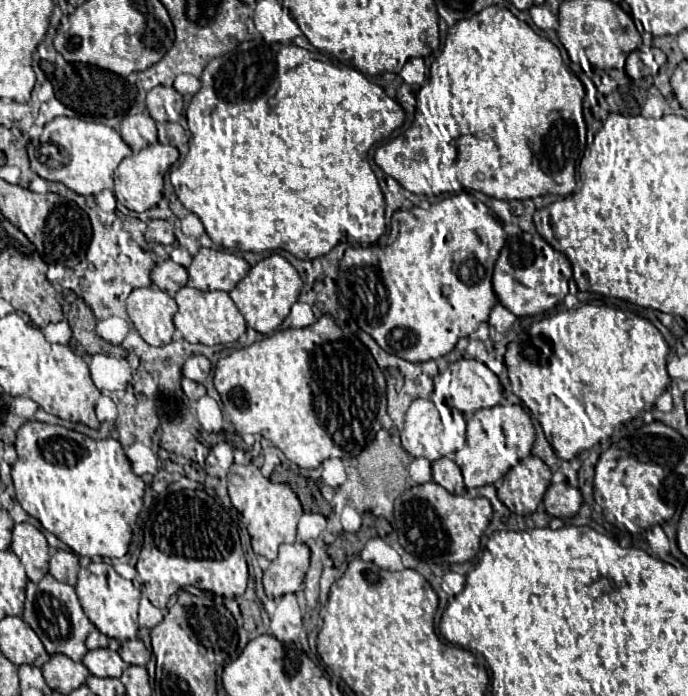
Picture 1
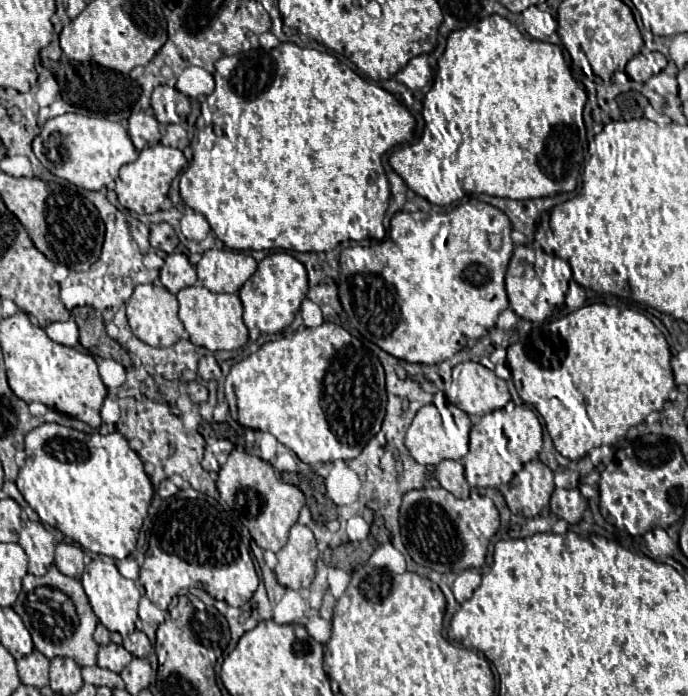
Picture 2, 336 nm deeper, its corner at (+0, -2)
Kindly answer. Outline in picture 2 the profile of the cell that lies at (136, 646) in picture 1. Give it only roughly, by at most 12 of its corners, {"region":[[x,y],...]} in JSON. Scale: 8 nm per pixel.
{"region":[[144,632],[124,638],[134,658],[146,658],[153,646]]}

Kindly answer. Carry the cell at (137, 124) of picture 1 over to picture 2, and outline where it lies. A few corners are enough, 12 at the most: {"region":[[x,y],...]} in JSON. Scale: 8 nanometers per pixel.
{"region":[[148,112],[128,118],[138,152],[160,142],[158,122]]}

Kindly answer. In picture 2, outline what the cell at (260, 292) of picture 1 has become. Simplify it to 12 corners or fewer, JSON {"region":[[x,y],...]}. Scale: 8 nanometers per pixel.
{"region":[[266,256],[240,288],[244,324],[284,330],[308,292],[306,268]]}

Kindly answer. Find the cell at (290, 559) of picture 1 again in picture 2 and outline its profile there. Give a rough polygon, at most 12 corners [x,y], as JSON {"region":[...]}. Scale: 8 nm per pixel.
{"region":[[294,524],[276,554],[276,580],[300,590],[316,572],[316,540]]}

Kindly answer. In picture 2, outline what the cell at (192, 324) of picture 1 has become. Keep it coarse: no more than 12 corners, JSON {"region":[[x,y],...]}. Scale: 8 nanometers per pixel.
{"region":[[182,288],[178,316],[192,344],[248,342],[238,294]]}

